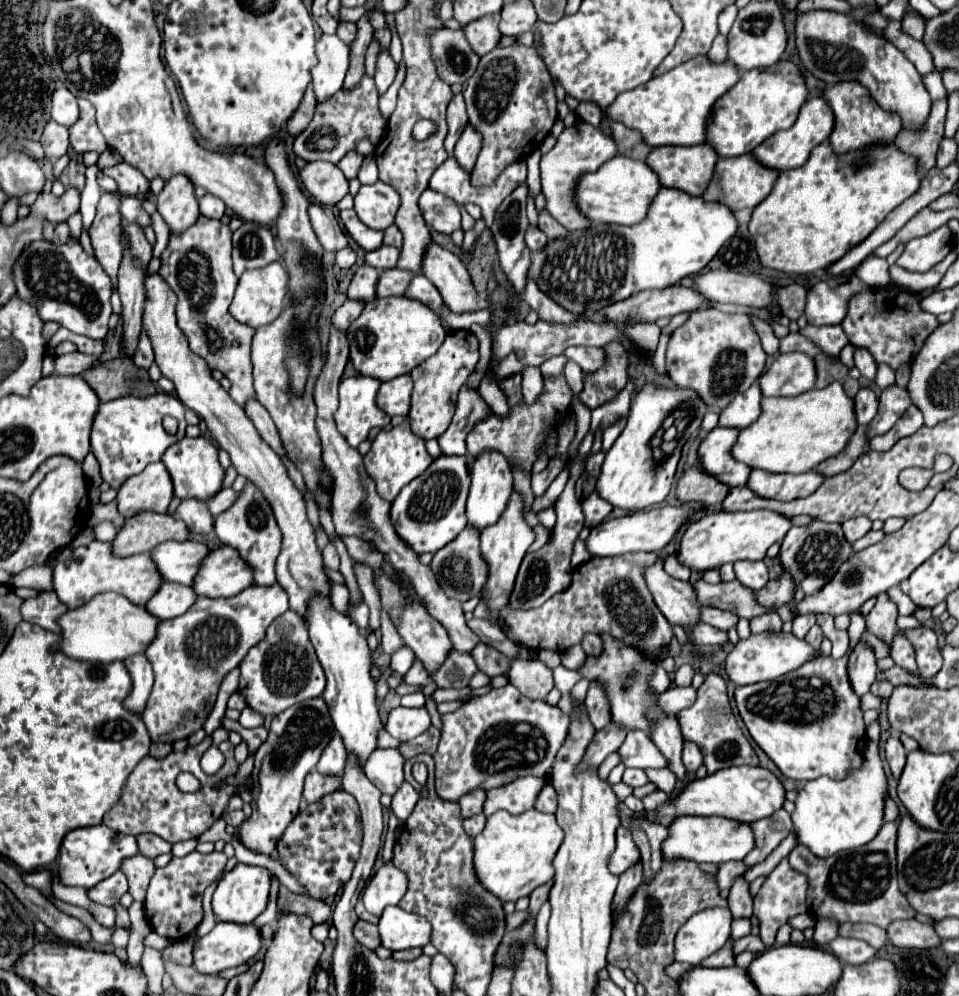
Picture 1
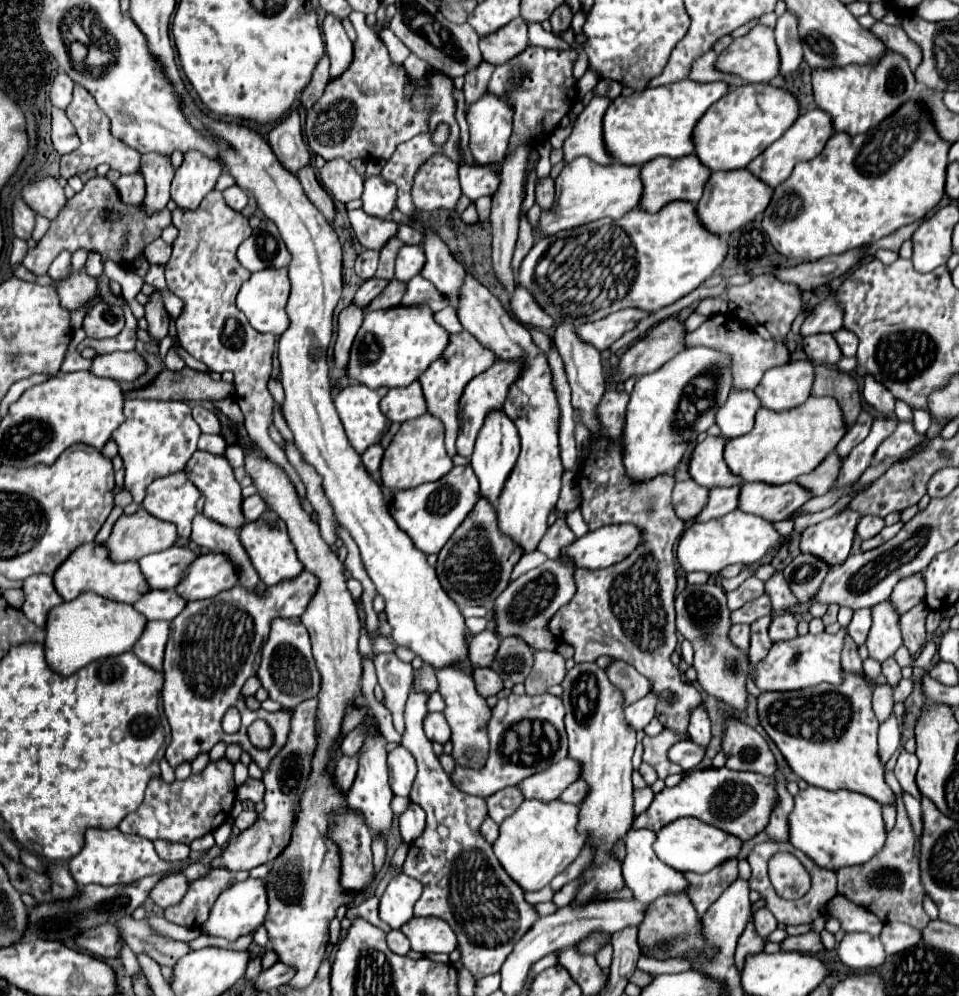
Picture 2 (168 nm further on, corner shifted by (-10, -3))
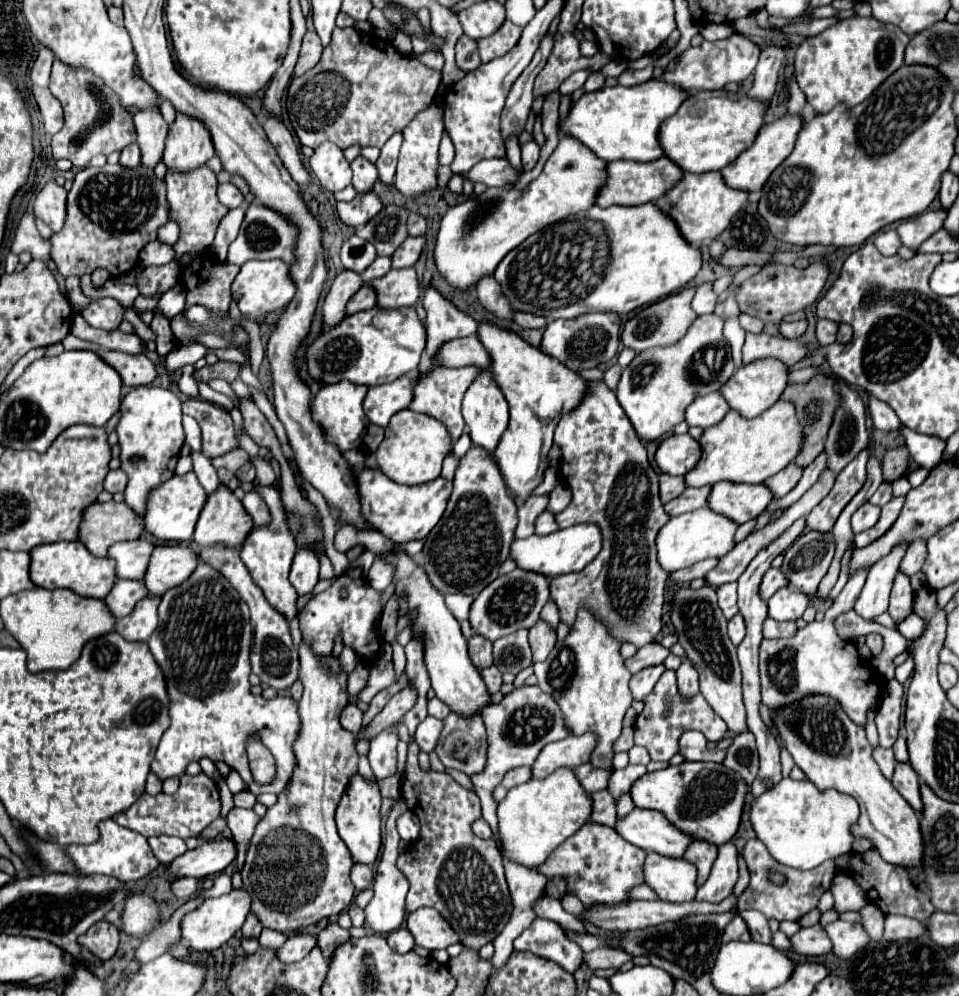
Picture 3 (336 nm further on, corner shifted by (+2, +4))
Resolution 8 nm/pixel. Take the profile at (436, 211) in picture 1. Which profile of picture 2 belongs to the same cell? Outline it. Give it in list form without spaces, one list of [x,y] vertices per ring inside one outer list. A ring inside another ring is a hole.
[[[441,153],[429,157],[415,173],[411,197],[421,211],[455,209],[461,197],[459,165]]]

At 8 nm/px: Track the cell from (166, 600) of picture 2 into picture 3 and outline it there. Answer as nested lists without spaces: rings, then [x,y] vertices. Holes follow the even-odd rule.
[[[117,580],[111,594],[105,598],[105,604],[113,612],[113,616],[123,618],[133,612],[139,600],[149,598],[149,596],[151,594],[141,580]]]

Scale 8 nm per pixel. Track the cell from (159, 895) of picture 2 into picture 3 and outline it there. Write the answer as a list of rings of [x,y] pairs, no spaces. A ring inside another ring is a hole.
[[[183,876],[183,878],[175,878],[171,882],[171,892],[177,898],[191,898],[191,896],[197,894],[197,890],[199,890],[199,880],[197,878]]]

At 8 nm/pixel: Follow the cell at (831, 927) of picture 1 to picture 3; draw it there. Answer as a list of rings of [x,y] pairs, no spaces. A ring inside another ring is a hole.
[[[867,904],[867,908],[863,908],[859,914],[861,914],[861,926],[867,930],[871,940],[879,940],[883,934],[885,914],[875,904]]]

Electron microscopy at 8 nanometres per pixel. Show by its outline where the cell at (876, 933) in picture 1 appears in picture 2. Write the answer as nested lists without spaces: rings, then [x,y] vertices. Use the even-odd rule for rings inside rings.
[[[887,923],[881,933],[881,941],[885,945],[885,951],[891,955],[917,945],[921,941],[921,931],[907,923]]]

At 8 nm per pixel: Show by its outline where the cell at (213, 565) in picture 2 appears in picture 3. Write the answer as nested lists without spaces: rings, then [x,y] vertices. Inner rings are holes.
[[[157,546],[151,554],[147,574],[143,578],[153,596],[161,596],[171,588],[181,586],[199,566],[199,556],[189,546]]]

